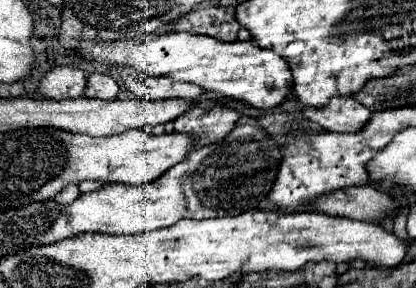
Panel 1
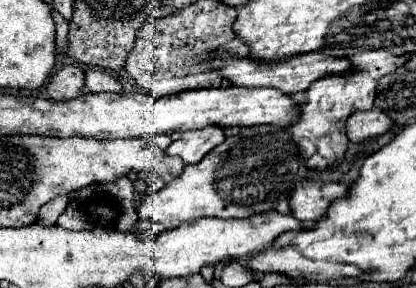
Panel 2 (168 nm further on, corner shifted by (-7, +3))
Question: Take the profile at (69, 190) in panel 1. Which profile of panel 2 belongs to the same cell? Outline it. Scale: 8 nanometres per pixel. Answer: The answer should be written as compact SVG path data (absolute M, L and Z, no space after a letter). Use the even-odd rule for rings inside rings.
M58 196L58 198L54 198L52 202L48 202L48 204L44 204L44 206L40 208L36 222L42 224L42 226L52 226L52 224L56 224L56 218L66 210L66 206L68 206L68 196Z

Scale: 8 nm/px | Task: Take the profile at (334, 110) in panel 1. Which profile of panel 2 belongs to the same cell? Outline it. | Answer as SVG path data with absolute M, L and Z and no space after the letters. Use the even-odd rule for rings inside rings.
M376 106L372 110L368 110L368 112L354 112L348 118L348 124L346 124L348 138L354 144L376 140L378 136L390 132L392 128L394 128L392 120Z

